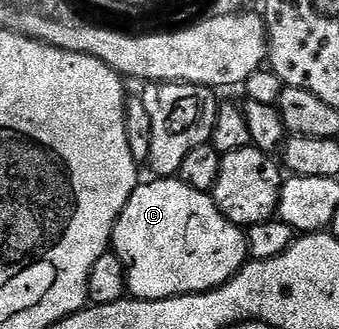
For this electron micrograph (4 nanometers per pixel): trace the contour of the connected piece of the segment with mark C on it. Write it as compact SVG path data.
M177 176L135 187L114 224L112 251L124 263L126 287L136 301L209 293L231 281L248 261L245 232L218 210L210 193L188 187Z

